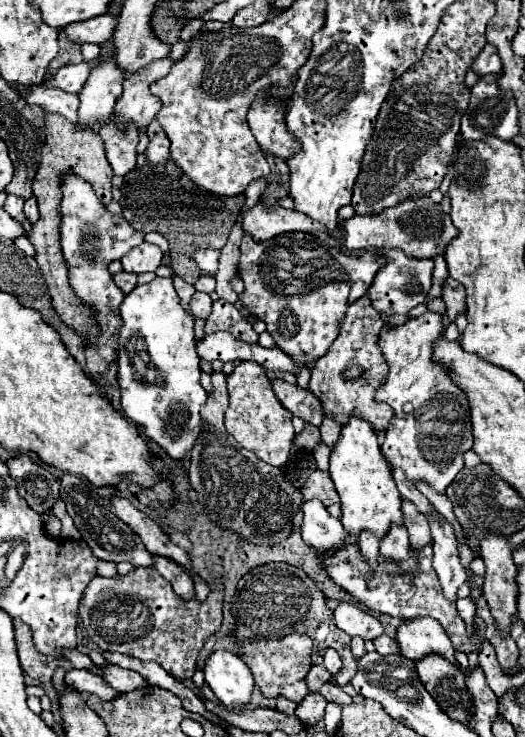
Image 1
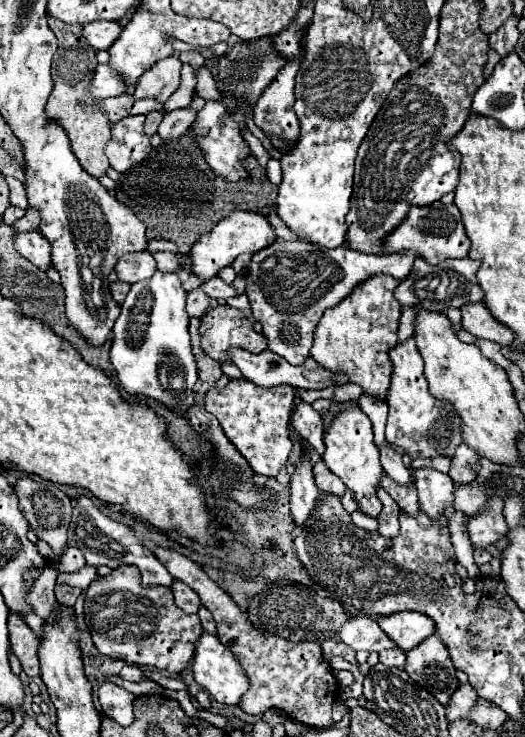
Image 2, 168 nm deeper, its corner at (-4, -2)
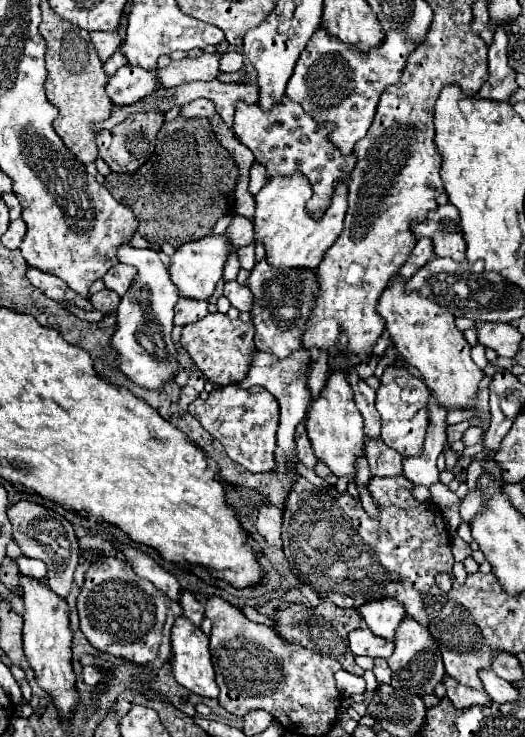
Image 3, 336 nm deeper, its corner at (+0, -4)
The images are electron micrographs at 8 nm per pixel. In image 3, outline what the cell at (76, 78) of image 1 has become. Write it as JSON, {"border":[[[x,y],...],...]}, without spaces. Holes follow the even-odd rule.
{"border":[[[125,65],[111,77],[107,85],[107,95],[115,105],[131,105],[157,89],[161,87],[159,79],[155,79],[155,71]]]}

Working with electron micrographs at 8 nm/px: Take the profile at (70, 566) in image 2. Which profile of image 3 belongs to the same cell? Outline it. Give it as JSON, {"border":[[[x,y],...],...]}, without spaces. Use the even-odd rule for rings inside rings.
{"border":[[[17,557],[13,561],[21,569],[21,573],[25,573],[25,575],[31,575],[31,577],[37,577],[37,579],[43,579],[47,575],[47,565],[43,561],[39,561],[39,559]]]}

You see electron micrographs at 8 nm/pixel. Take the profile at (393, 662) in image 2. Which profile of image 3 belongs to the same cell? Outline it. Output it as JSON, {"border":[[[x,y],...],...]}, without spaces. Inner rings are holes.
{"border":[[[375,659],[373,673],[375,673],[375,679],[379,683],[391,683],[391,669],[389,669],[389,665],[387,665],[385,659]]]}

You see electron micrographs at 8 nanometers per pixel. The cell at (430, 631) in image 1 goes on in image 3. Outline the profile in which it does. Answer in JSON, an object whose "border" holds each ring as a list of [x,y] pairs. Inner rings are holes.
{"border":[[[383,599],[383,601],[371,601],[365,603],[361,607],[357,607],[359,615],[365,619],[367,627],[383,637],[383,639],[393,639],[395,635],[395,627],[403,621],[405,617],[405,609],[399,601],[395,599]]]}

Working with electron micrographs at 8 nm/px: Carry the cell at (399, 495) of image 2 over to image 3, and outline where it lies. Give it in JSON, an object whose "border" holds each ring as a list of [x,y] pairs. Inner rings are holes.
{"border":[[[365,439],[365,455],[369,459],[373,477],[395,477],[403,473],[401,469],[403,457],[395,449],[385,447],[381,441],[371,443],[371,439]]]}

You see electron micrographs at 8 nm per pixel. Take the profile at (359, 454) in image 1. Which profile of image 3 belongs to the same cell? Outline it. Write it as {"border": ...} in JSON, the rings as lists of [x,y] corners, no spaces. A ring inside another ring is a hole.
{"border":[[[333,369],[327,377],[327,385],[319,393],[317,399],[307,409],[307,437],[311,441],[311,447],[317,455],[317,459],[323,459],[323,463],[337,475],[345,475],[349,479],[355,477],[355,459],[363,451],[365,435],[363,435],[363,419],[359,415],[359,409],[355,407],[351,385],[341,369]]]}

